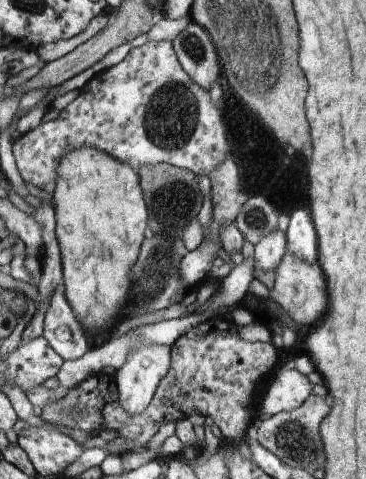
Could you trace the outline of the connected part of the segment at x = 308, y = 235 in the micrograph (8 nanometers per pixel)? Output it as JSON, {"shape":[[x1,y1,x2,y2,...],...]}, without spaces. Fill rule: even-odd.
{"shape":[[304,208,293,212,287,229,288,251,310,263,318,262,318,234,312,214]]}

